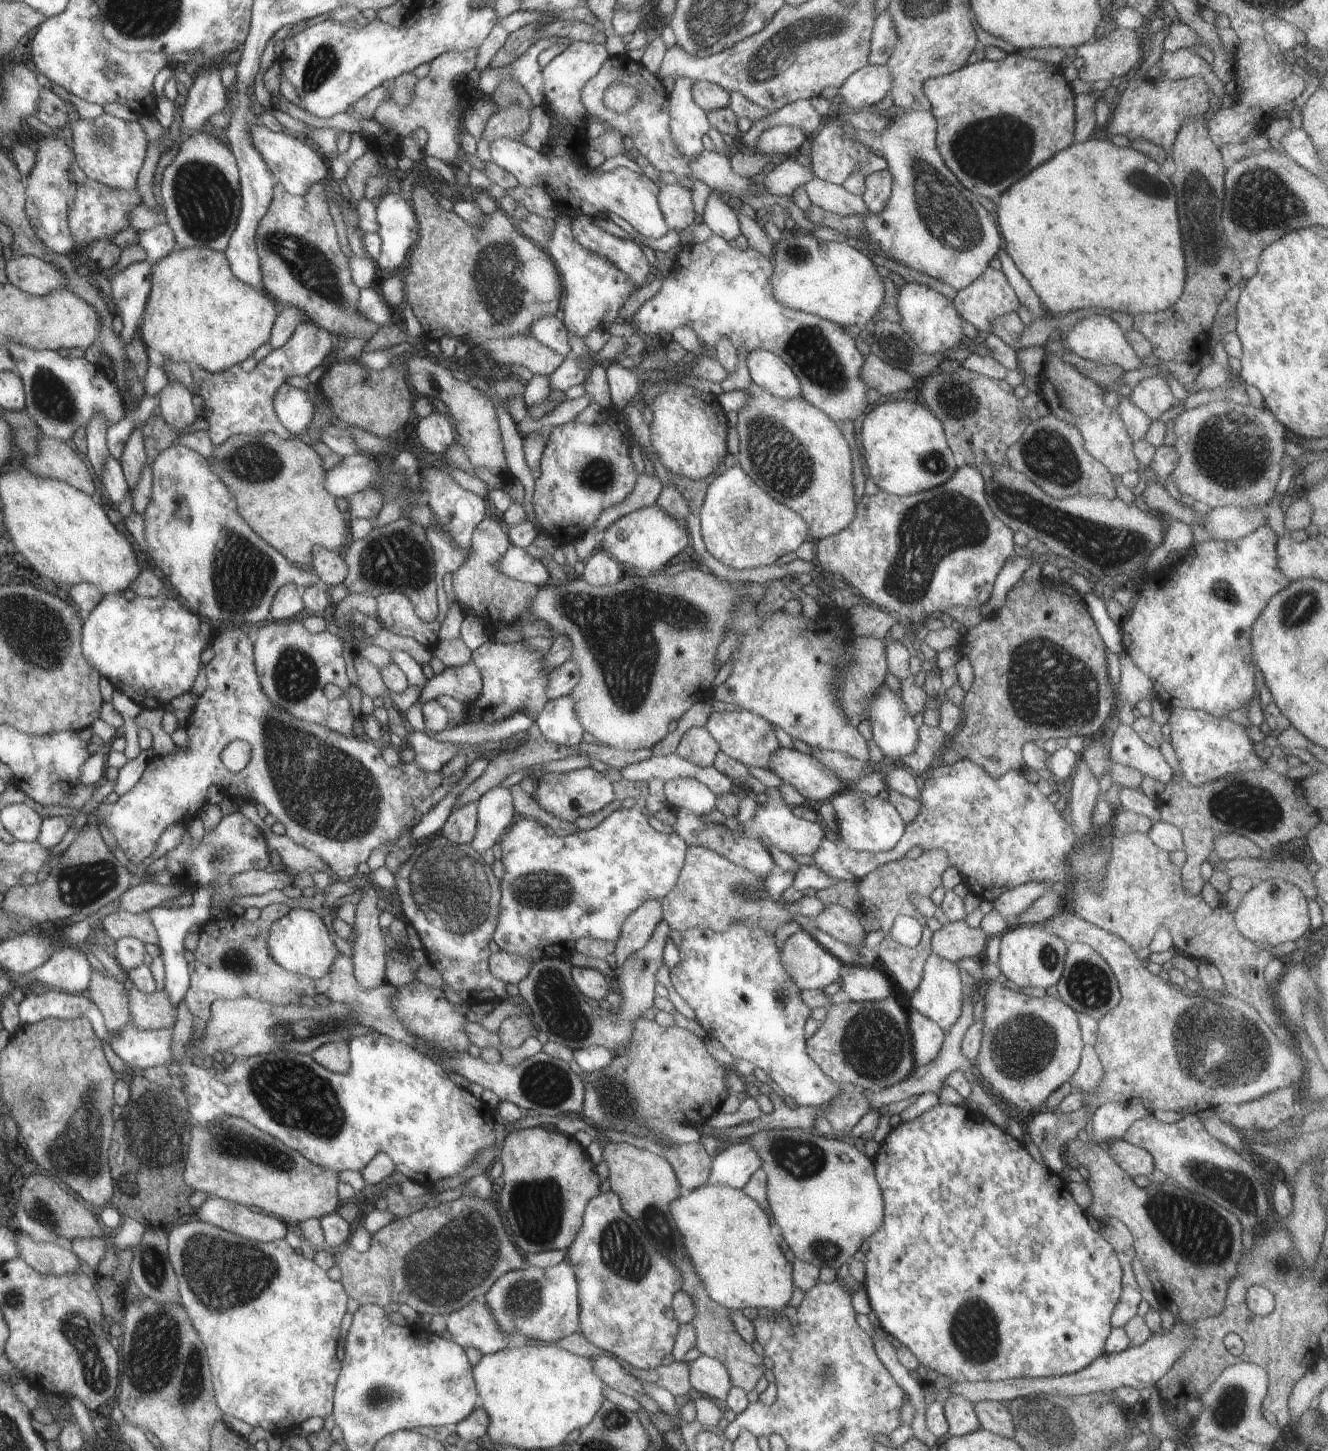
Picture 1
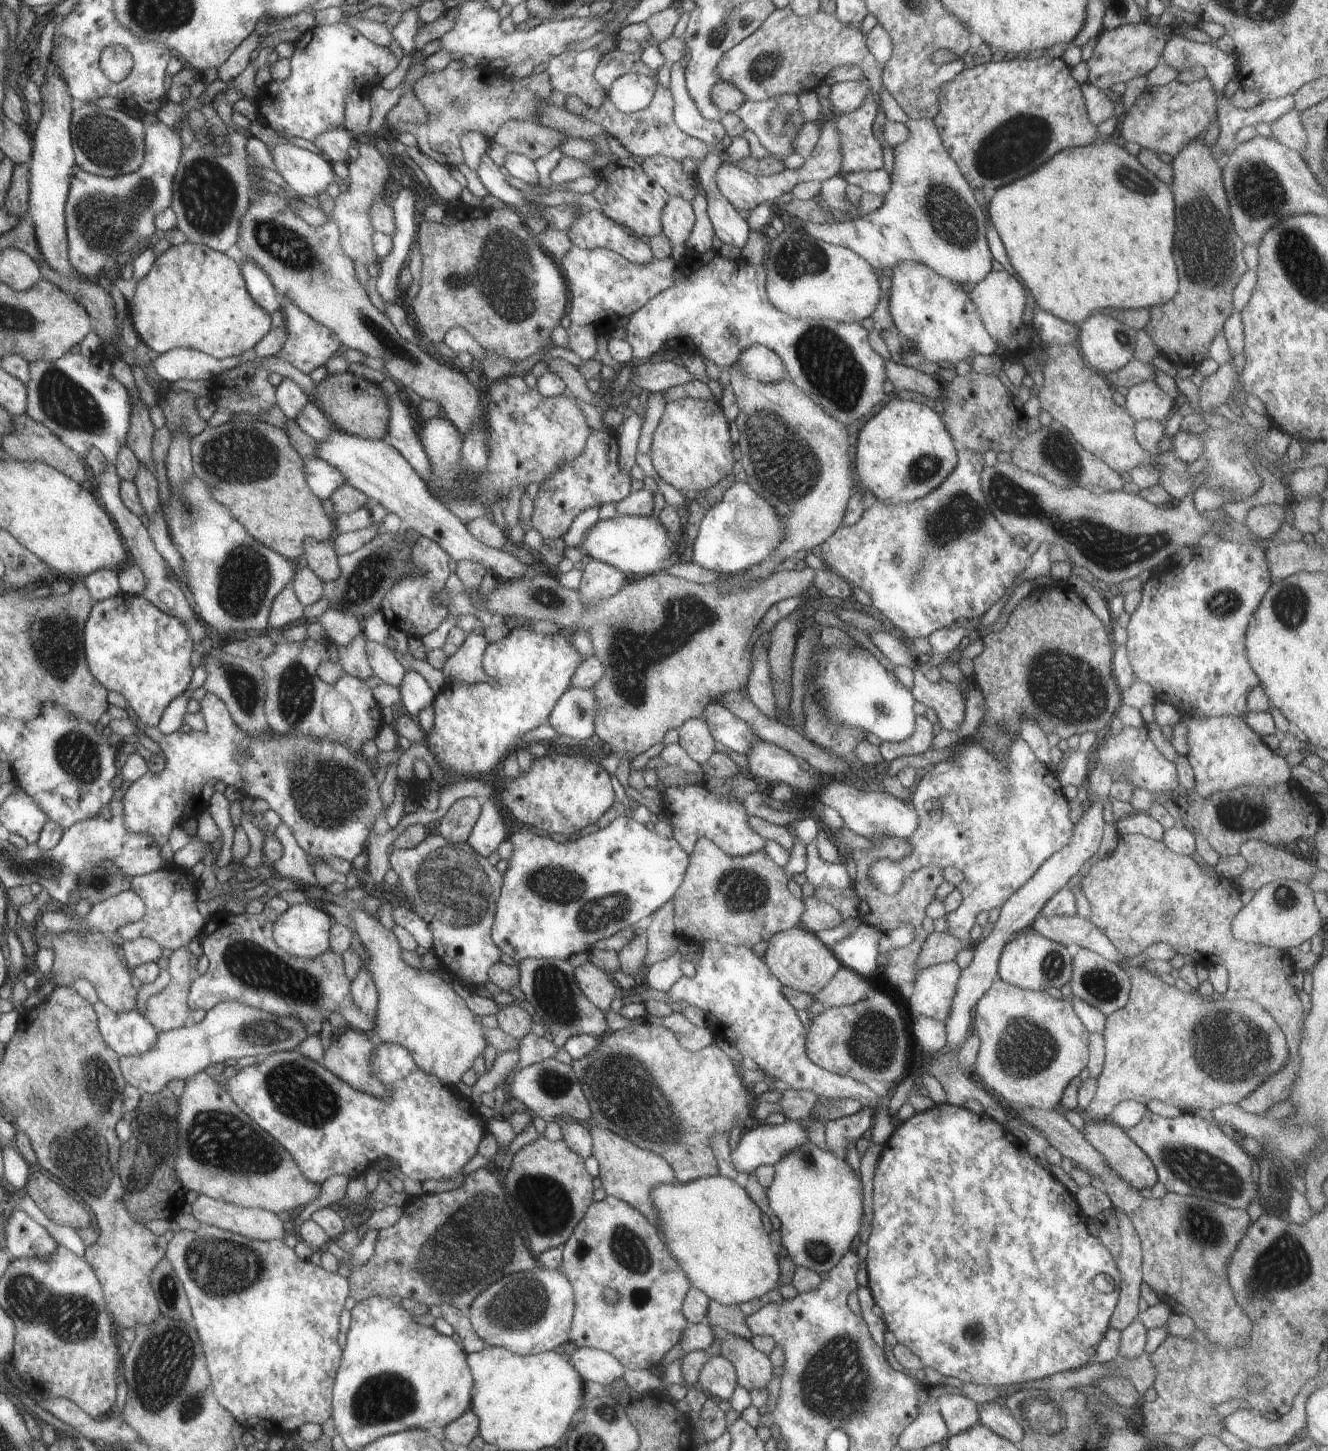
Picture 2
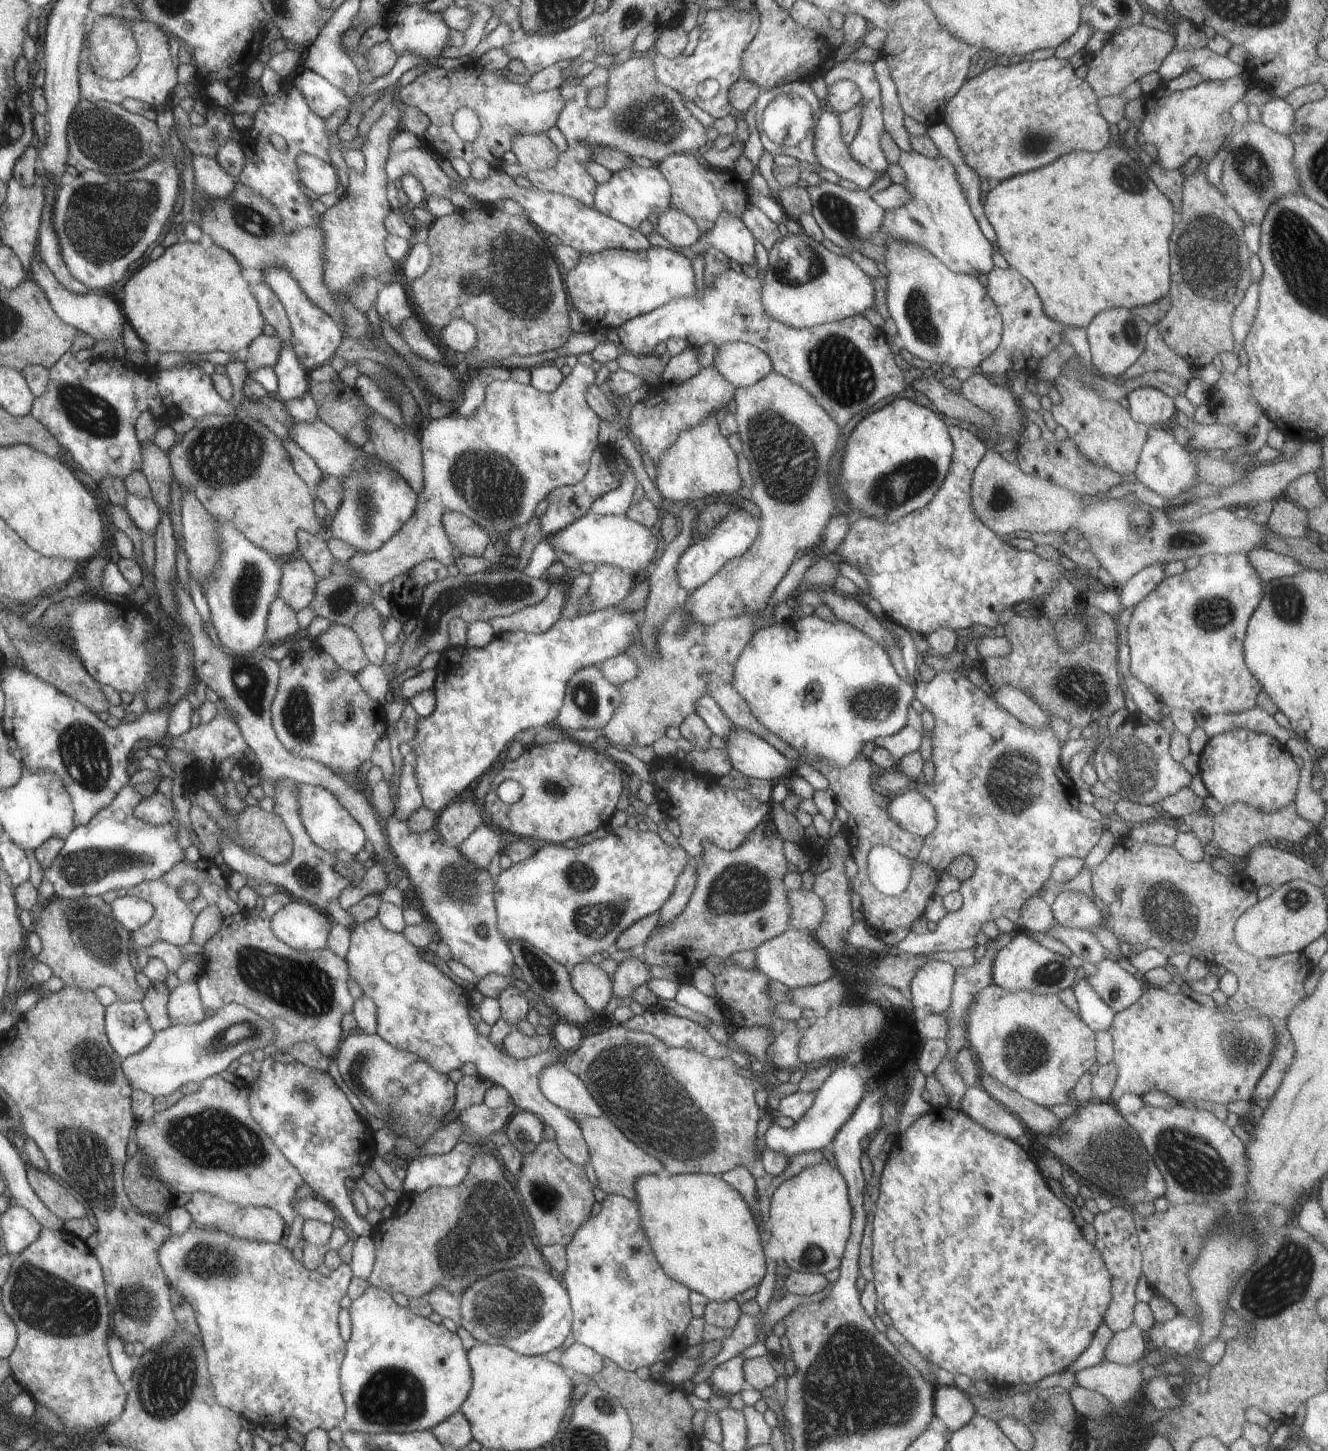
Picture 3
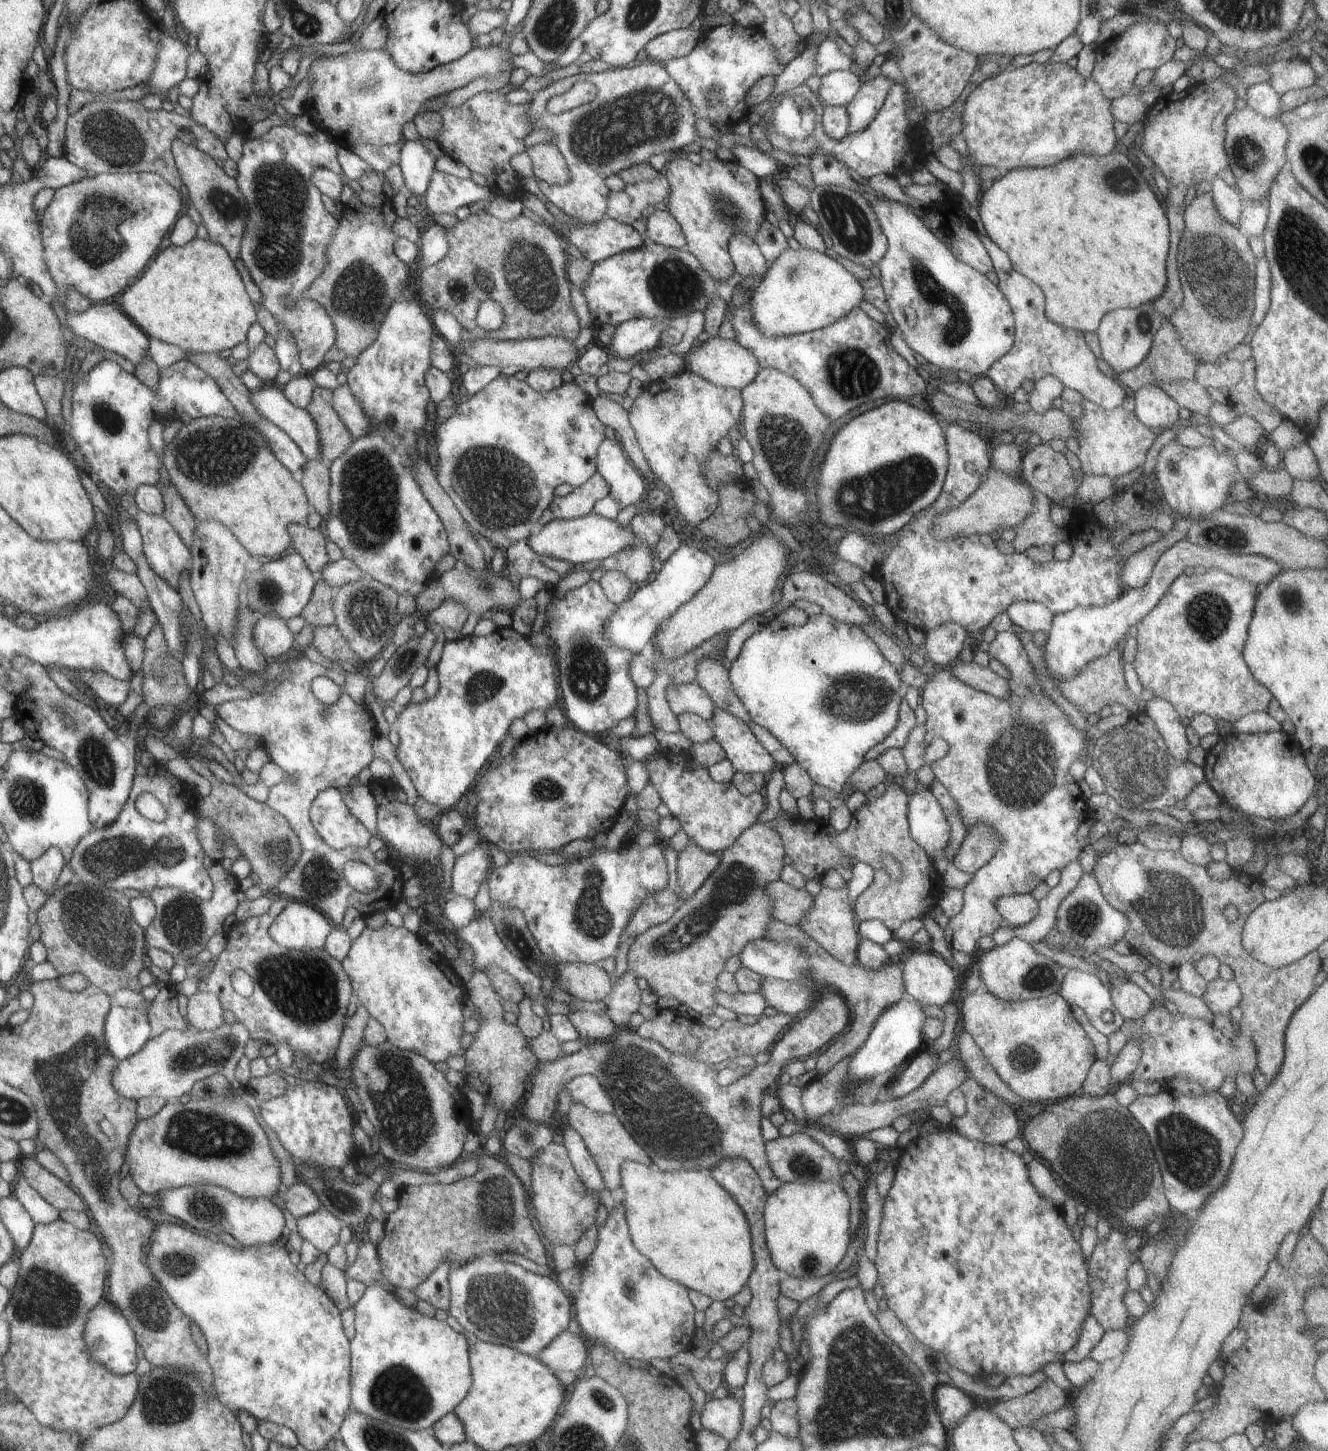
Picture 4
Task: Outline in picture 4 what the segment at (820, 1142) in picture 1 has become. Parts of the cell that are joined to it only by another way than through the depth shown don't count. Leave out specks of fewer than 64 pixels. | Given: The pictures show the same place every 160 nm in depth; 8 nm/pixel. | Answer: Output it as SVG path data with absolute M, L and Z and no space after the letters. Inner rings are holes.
M812 1182L809 1184L784 1183L767 1196L764 1206L766 1246L772 1263L782 1275L795 1278L821 1278L837 1270L847 1253L850 1239L850 1200L838 1182Z

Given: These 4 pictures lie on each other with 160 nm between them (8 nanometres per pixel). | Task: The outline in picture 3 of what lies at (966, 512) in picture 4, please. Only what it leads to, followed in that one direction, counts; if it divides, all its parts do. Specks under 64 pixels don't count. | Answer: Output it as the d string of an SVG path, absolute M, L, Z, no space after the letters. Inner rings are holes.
M993 448L988 449L986 451L986 454L982 457L982 460L980 461L980 464L975 468L975 476L973 477L973 481L971 484L971 495L972 495L972 506L973 511L975 512L975 515L987 526L990 527L990 530L992 532L995 532L999 537L1003 538L1010 538L1015 537L1015 532L1030 532L1032 533L1055 533L1055 532L1063 532L1066 534L1070 528L1074 527L1079 531L1079 538L1086 538L1088 542L1090 543L1090 551L1092 551L1092 554L1096 556L1096 558L1100 561L1100 564L1103 568L1108 570L1110 575L1114 578L1114 586L1120 585L1123 586L1125 582L1128 582L1130 578L1132 578L1135 574L1138 574L1143 568L1146 568L1147 566L1150 566L1154 563L1164 563L1167 564L1170 561L1174 560L1182 560L1186 561L1188 558L1194 558L1194 556L1200 556L1203 557L1204 555L1211 554L1211 555L1229 555L1229 554L1245 554L1247 555L1250 551L1253 551L1254 549L1260 549L1264 548L1264 542L1266 536L1276 536L1276 534L1272 534L1271 528L1267 524L1258 525L1256 522L1254 522L1251 518L1245 516L1244 518L1240 518L1239 515L1236 515L1235 509L1233 508L1221 508L1212 512L1209 512L1208 514L1205 514L1203 516L1198 516L1190 518L1189 520L1184 518L1184 520L1181 523L1176 523L1174 520L1172 520L1172 515L1170 509L1166 510L1158 510L1155 509L1149 505L1146 505L1140 501L1138 501L1139 504L1133 505L1129 501L1126 501L1126 499L1110 499L1106 500L1106 502L1102 503L1095 503L1090 504L1090 506L1084 506L1082 504L1082 497L1081 495L1077 495L1076 493L1073 493L1072 491L1069 491L1068 489L1065 489L1064 487L1059 487L1058 485L1055 485L1054 483L1047 481L1046 479L1042 479L1036 475L1029 475L1024 473L1020 470L1020 467L1016 464L1016 462L1008 462L1006 459L1002 457L1002 455L998 452L996 452Z

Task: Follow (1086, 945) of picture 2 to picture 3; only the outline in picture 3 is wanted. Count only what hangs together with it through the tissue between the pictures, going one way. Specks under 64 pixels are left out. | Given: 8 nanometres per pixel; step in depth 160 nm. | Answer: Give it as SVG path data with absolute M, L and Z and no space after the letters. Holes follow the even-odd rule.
M1040 894L1029 898L1022 905L1020 912L1017 928L1021 932L1045 932L1054 925L1058 925L1051 907L1042 899Z

